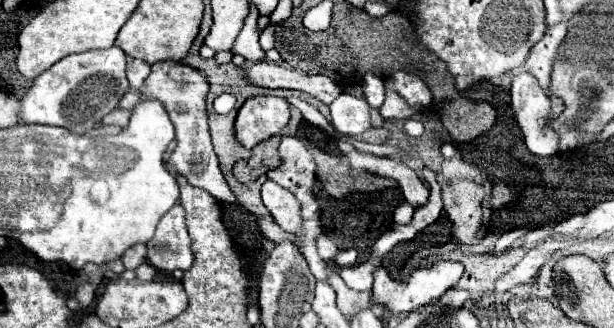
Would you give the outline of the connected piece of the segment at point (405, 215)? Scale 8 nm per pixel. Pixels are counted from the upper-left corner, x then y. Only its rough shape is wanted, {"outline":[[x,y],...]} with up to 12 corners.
{"outline":[[406,200],[394,210],[396,224],[408,224],[414,214],[414,206]]}

